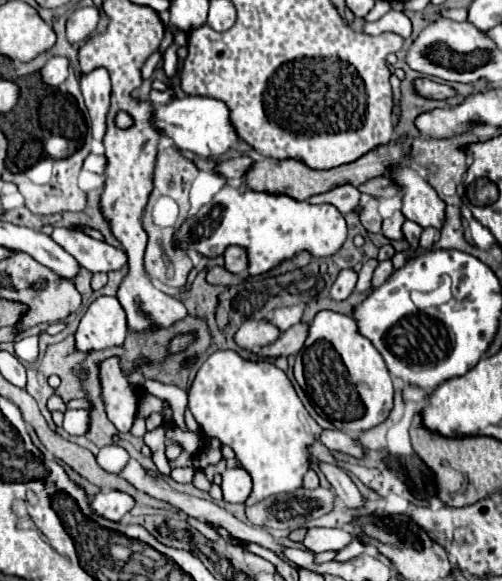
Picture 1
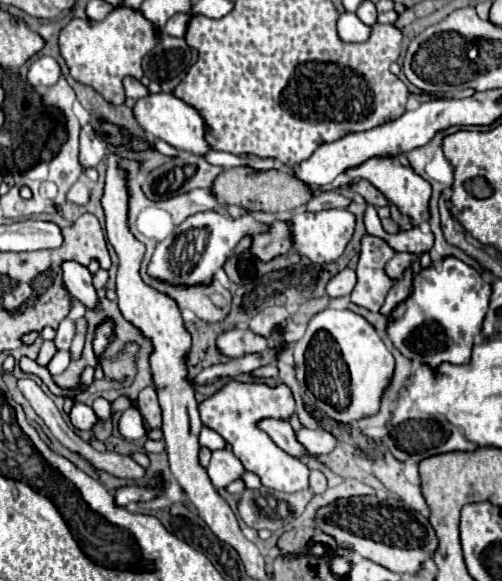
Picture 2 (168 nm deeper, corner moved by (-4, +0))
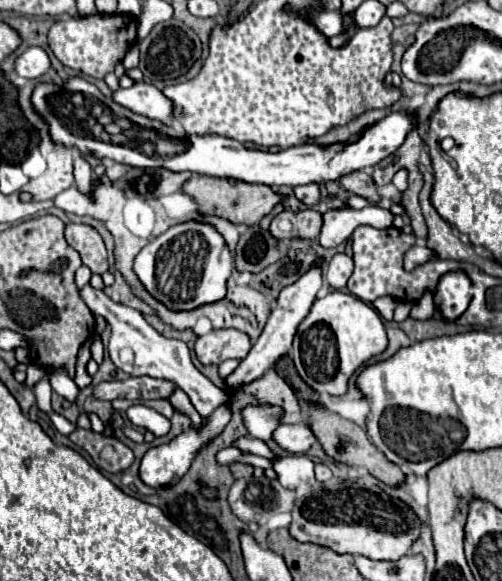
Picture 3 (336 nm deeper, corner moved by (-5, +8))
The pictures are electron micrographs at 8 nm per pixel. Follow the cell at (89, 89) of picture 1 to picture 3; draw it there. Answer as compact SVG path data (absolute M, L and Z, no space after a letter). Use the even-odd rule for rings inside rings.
M81 155L75 159L75 187L79 189L79 193L87 193L91 189L91 181L93 181L93 171Z

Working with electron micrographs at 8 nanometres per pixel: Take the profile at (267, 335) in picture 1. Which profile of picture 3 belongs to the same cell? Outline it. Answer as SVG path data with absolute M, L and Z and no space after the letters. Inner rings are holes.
M219 329L201 335L195 343L195 355L201 365L219 365L225 359L245 359L251 349L251 341L237 329Z

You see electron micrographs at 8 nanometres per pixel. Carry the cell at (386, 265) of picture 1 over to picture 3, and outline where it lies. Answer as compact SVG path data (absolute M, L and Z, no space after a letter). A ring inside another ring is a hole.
M415 245L405 253L405 269L413 271L415 267L419 267L419 265L423 265L427 261L433 261L433 259L437 259L435 251L431 251L429 247L417 247Z

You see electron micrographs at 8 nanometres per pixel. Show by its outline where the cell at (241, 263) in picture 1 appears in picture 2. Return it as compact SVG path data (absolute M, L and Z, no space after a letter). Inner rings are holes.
M274 221L270 225L270 231L268 233L256 235L252 239L250 253L254 257L258 257L260 261L272 261L278 255L288 253L290 247L292 247L292 241L290 241L290 231L288 231L286 223Z

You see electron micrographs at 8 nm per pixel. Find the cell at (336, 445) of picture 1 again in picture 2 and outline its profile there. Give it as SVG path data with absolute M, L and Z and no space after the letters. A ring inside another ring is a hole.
M300 429L298 431L298 441L306 447L306 451L310 453L310 455L324 455L324 453L330 453L330 451L334 451L334 447L336 447L336 437L330 433L330 431L326 431L326 429Z

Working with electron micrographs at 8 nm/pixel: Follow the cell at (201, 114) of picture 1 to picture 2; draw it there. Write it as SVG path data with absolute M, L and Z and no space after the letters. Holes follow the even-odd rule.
M158 93L158 95L148 95L144 99L138 99L136 107L134 107L134 115L136 115L138 125L146 133L164 139L174 149L188 151L188 153L194 153L198 157L204 157L206 153L210 153L210 145L206 143L204 117L200 115L198 109L190 107L188 103L182 103L182 99L178 99L176 95L172 95L172 93Z

